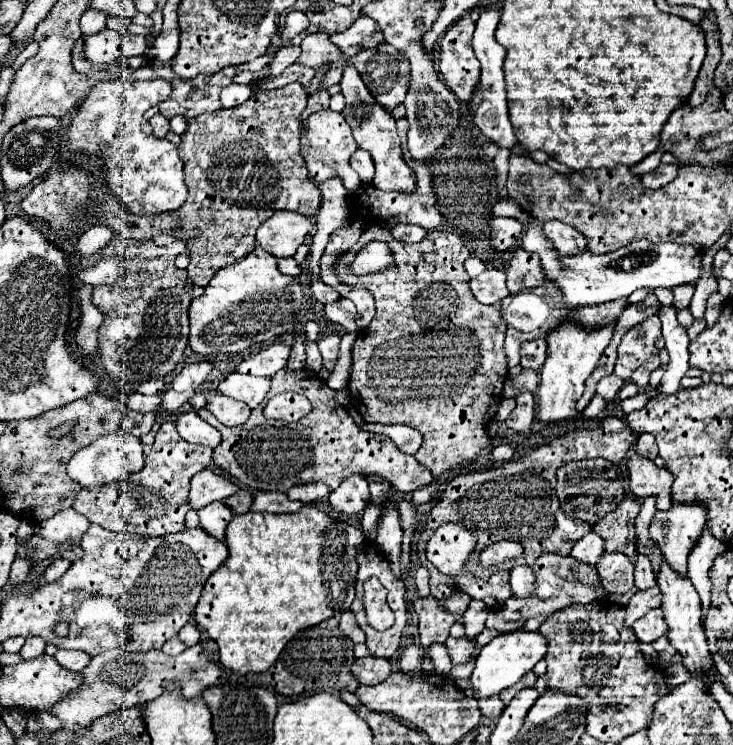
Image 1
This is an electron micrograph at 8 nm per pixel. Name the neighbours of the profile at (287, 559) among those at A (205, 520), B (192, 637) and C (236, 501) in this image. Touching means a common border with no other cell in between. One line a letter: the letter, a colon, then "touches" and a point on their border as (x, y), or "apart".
A: touches (226, 527)
B: touches (197, 625)
C: touches (241, 513)

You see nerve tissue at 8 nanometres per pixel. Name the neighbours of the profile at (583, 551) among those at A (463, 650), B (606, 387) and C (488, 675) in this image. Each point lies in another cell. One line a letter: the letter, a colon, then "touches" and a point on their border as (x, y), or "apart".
A: apart
B: apart
C: apart

